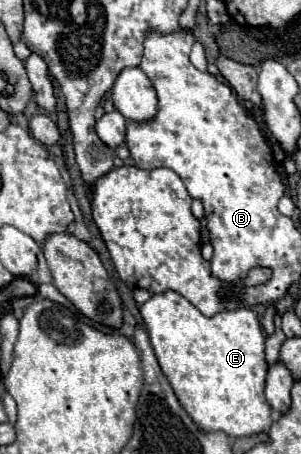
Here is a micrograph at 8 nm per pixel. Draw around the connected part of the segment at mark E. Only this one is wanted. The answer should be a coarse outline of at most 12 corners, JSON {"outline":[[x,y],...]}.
{"outline":[[174,291],[140,315],[204,431],[262,433],[264,333],[252,309],[204,317]]}

